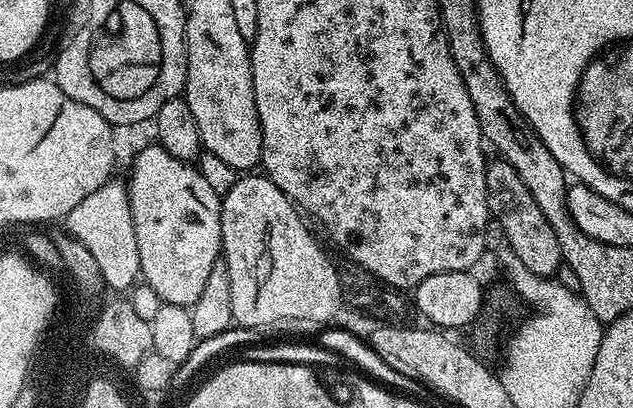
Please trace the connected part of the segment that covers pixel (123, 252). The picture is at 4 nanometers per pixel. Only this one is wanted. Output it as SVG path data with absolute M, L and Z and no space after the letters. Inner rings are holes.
M112 180L105 183L101 188L97 188L95 192L89 192L89 196L85 196L85 200L81 200L81 204L77 204L77 208L73 208L67 213L65 225L71 229L68 230L70 237L76 238L81 244L85 244L85 248L89 248L89 252L93 252L93 260L97 260L99 275L102 276L108 287L111 285L115 290L127 292L136 285L141 274L139 249L137 248L133 216L131 215L131 196L128 187L124 183L122 186L118 180Z

